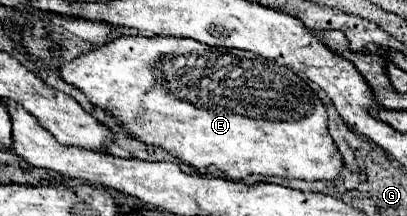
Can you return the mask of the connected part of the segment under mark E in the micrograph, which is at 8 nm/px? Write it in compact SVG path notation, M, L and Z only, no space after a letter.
M120 36L62 64L60 78L80 88L94 106L110 112L132 138L160 146L196 170L216 168L230 180L244 180L252 174L334 180L342 170L342 156L330 140L320 98L292 70L252 52L210 48L190 38Z

